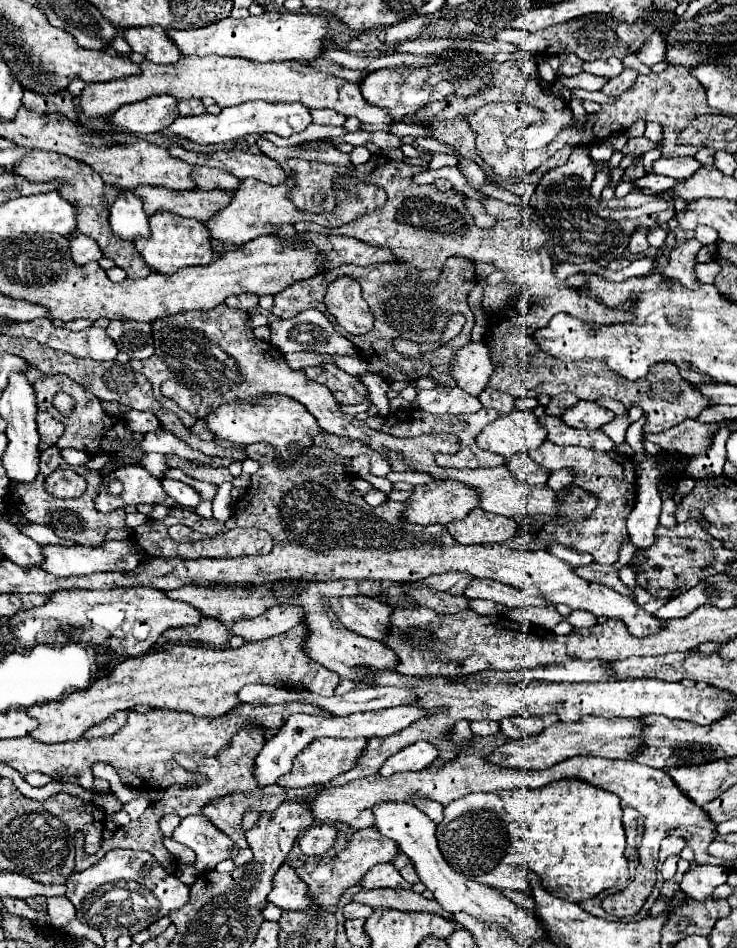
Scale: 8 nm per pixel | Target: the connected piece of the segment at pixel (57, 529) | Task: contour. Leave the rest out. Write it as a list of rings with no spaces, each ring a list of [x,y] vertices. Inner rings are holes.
[[[50,447],[46,451],[42,451],[40,455],[40,473],[34,481],[30,483],[14,483],[10,481],[10,495],[12,495],[12,501],[16,505],[16,509],[28,517],[32,523],[40,523],[40,525],[46,525],[50,527],[56,535],[60,535],[62,539],[70,539],[70,541],[76,541],[80,545],[86,545],[86,547],[96,547],[96,545],[102,545],[104,543],[104,533],[108,527],[116,527],[116,529],[124,529],[126,523],[124,523],[124,515],[126,511],[124,509],[116,509],[112,513],[100,513],[96,507],[94,507],[94,501],[96,501],[96,495],[100,491],[100,483],[102,483],[102,475],[98,471],[92,471],[92,469],[86,469],[86,467],[72,467],[76,473],[80,473],[86,483],[88,483],[88,489],[82,497],[78,499],[56,499],[52,497],[50,493],[44,491],[44,477],[48,473],[52,473],[54,469],[58,467],[66,467],[68,463],[62,459],[60,455],[60,449],[58,447]]]

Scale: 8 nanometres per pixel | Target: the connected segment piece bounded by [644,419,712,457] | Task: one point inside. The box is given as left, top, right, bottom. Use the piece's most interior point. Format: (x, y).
(687, 438)

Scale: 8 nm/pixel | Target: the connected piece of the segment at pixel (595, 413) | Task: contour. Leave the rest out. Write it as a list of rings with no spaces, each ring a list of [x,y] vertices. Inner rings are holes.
[[[580,399],[574,407],[568,407],[562,415],[562,421],[576,429],[598,429],[600,425],[614,419],[614,413],[610,409],[600,407],[594,401]]]

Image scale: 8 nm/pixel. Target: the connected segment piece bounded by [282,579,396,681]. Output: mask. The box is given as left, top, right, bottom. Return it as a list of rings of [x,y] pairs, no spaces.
[[[328,581],[328,583],[304,583],[300,587],[300,593],[294,593],[292,597],[286,597],[282,603],[284,605],[296,605],[302,607],[306,613],[306,621],[302,621],[302,625],[306,627],[306,639],[304,639],[304,651],[308,653],[308,657],[312,657],[316,663],[324,665],[326,669],[358,681],[360,675],[354,671],[356,667],[366,667],[370,671],[378,671],[378,669],[394,669],[396,667],[396,655],[382,645],[380,641],[372,641],[366,639],[354,631],[348,631],[344,625],[340,625],[338,617],[332,613],[332,609],[326,605],[326,601],[330,597],[338,597],[338,595],[372,595],[372,585],[358,585],[358,581]]]

